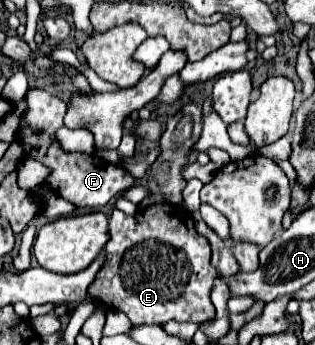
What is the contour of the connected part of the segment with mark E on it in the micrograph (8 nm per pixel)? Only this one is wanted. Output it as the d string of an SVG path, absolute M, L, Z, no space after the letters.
M150 205L140 209L136 215L126 215L124 211L114 209L110 217L110 241L106 243L104 253L106 265L102 265L98 277L92 281L88 295L98 299L108 309L126 313L134 325L162 325L170 319L192 321L200 325L202 321L214 319L210 293L218 273L210 265L210 243L206 237L196 233L194 219L182 205Z

